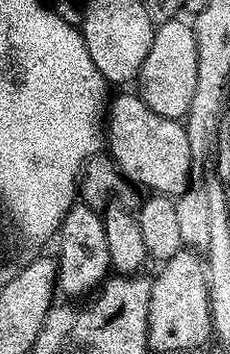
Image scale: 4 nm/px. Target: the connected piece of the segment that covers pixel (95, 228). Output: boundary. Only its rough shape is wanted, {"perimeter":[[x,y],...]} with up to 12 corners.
{"perimeter":[[73,203],[60,223],[57,289],[95,293],[112,268],[103,215]]}

